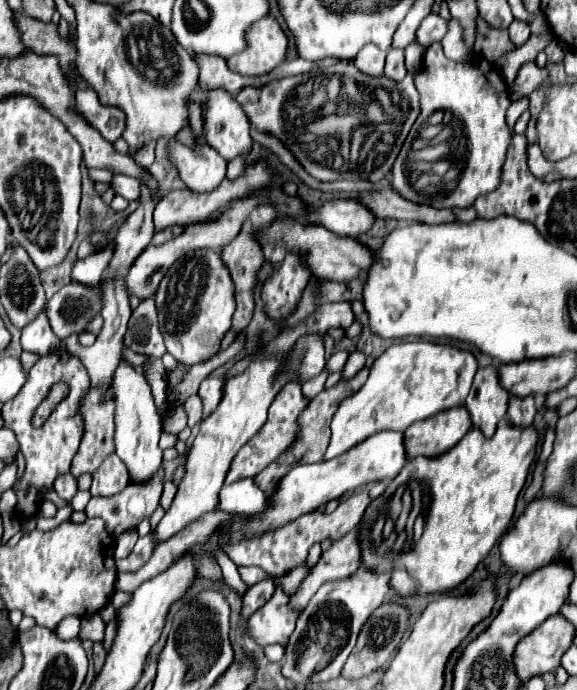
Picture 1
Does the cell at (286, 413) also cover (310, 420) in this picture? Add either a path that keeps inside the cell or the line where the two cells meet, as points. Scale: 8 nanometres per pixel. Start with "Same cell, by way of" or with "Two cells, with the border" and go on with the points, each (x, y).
Two cells, with the border (269, 465), (286, 452), (292, 446), (293, 441), (297, 440), (301, 432), (299, 419), (301, 413), (308, 407), (309, 401)

